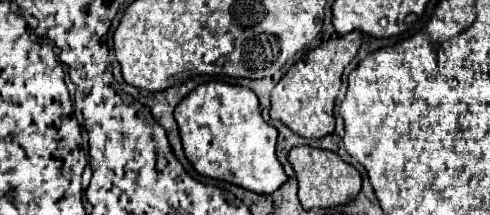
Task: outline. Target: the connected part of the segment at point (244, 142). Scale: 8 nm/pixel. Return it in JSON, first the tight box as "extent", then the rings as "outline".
{"extent":[175,81,287,193],"outline":[[[209,81],[193,89],[175,109],[187,159],[199,175],[227,181],[255,193],[273,193],[287,175],[277,161],[277,129],[267,125],[259,111],[257,95],[241,85]]]}

